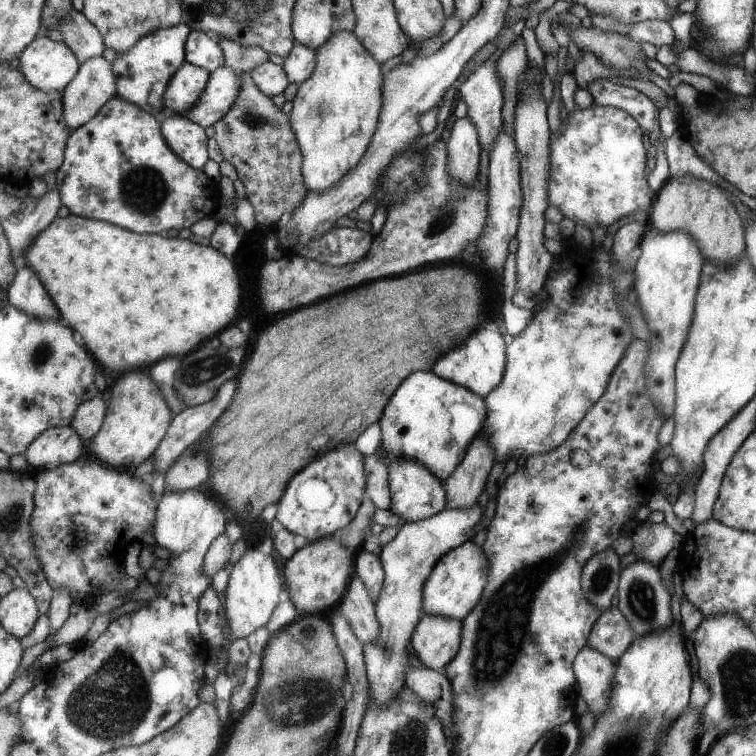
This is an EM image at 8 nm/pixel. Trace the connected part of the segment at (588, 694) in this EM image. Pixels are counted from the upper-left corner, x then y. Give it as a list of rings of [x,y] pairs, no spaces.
[[[586,645],[577,653],[572,669],[577,677],[578,696],[583,699],[595,718],[599,714],[605,714],[612,698],[615,662]]]

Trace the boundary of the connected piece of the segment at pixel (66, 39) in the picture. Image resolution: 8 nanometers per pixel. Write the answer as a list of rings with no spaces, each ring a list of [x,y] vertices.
[[[71,9],[57,20],[54,30],[61,34],[63,42],[76,55],[79,64],[101,56],[104,46],[102,36],[82,12]]]

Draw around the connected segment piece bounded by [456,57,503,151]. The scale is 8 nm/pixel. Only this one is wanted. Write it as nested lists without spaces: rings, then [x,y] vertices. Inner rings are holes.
[[[493,57],[481,62],[479,66],[473,68],[473,72],[466,77],[466,80],[457,86],[457,92],[460,98],[466,104],[466,117],[471,120],[475,132],[477,132],[477,140],[480,149],[491,150],[493,140],[497,138],[499,130],[502,127],[501,121],[501,105],[503,102],[502,83],[497,80],[497,72],[495,69],[496,61]]]

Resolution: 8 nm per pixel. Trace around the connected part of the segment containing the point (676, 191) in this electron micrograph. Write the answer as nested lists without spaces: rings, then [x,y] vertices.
[[[693,174],[668,178],[659,188],[657,198],[654,198],[650,215],[647,216],[648,228],[657,234],[665,234],[671,230],[687,231],[696,240],[704,260],[735,266],[746,249],[743,226],[725,193],[719,186],[711,186],[711,182],[693,178]]]

